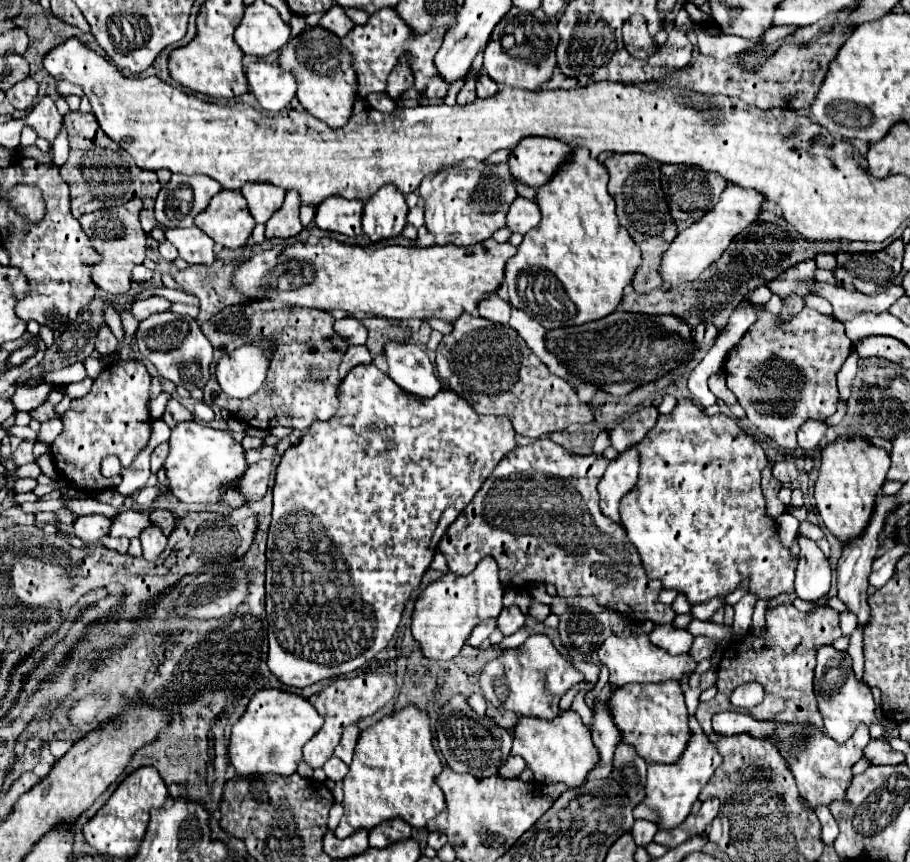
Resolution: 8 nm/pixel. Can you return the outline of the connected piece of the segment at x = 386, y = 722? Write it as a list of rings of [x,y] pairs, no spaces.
[[[406,706],[404,710],[382,718],[358,738],[354,760],[342,780],[344,818],[334,834],[342,840],[358,828],[372,830],[392,818],[402,818],[414,828],[424,828],[430,818],[446,808],[442,788],[436,784],[440,770],[442,762],[432,746],[430,718],[424,712],[416,706]]]

